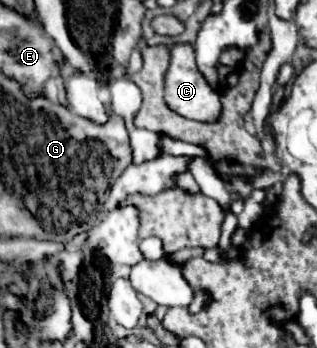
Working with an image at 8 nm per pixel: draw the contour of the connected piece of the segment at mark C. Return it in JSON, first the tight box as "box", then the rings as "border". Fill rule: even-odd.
{"box":[165,44,221,122],"border":[[[175,44],[171,46],[171,66],[167,70],[165,78],[165,102],[175,110],[177,114],[199,120],[199,122],[215,122],[221,114],[221,100],[219,94],[207,84],[203,74],[199,74],[195,66],[195,54],[191,44]]]}

